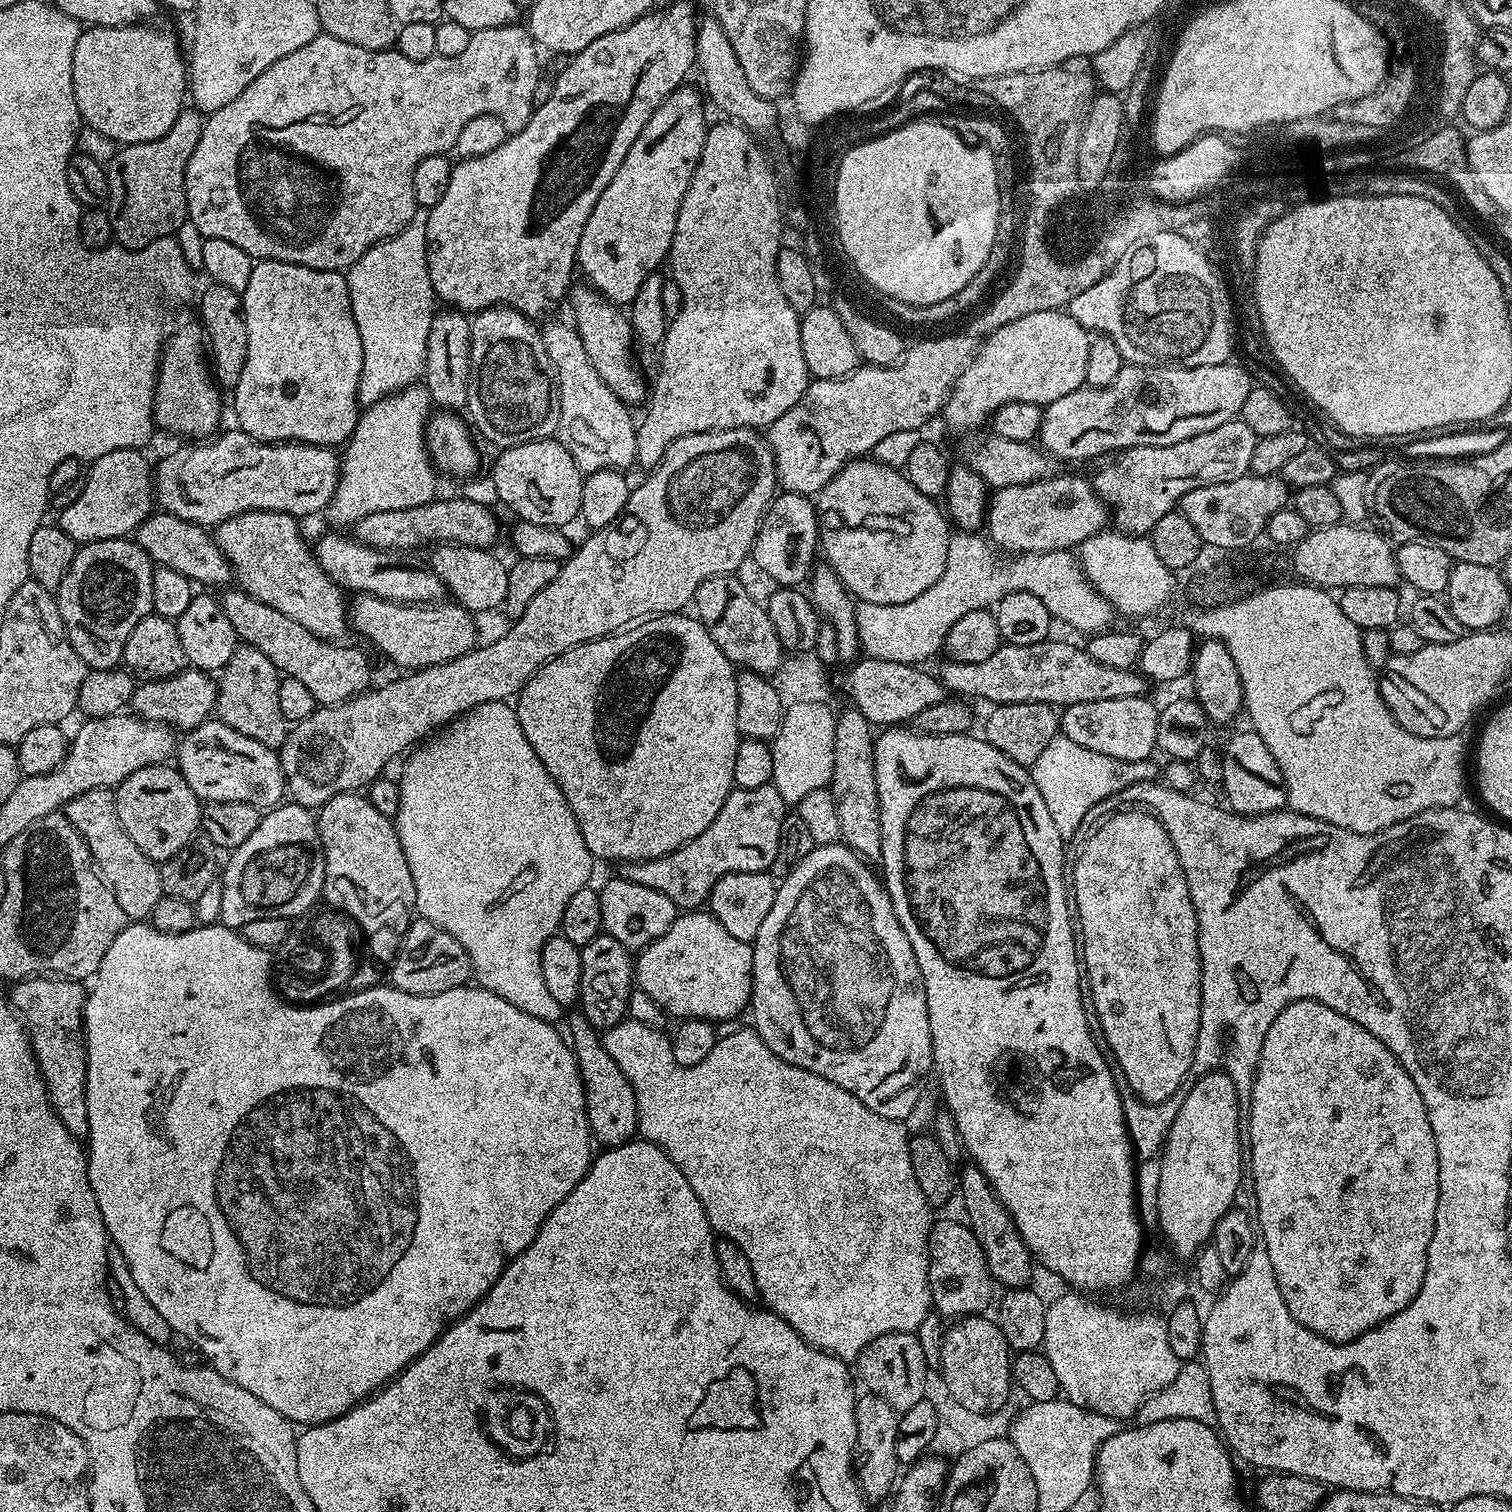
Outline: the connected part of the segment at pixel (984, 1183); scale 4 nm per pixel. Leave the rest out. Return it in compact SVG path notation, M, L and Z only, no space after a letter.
M971 1162L965 1163L959 1169L958 1200L964 1203L963 1219L974 1234L974 1238L978 1238L978 1246L982 1246L982 1254L986 1254L986 1266L990 1270L993 1281L999 1287L1001 1284L1001 1289L1004 1290L1029 1287L1033 1283L1031 1281L1033 1254L1026 1246L1020 1231L1014 1226L1006 1206L1002 1206L998 1194L990 1186L986 1174L982 1174L982 1170Z

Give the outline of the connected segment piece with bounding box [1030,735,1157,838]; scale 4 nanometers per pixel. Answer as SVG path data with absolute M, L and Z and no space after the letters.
M1056 735L1047 743L1046 750L1038 755L1030 767L1034 786L1038 786L1038 794L1046 801L1050 810L1050 818L1054 818L1054 826L1058 826L1058 834L1071 838L1080 828L1080 823L1088 816L1091 808L1099 806L1103 800L1111 798L1115 792L1130 790L1136 784L1152 782L1157 779L1156 768L1151 759L1138 762L1126 762L1106 758L1106 754L1097 754L1095 750L1086 750L1086 746L1078 746L1078 742L1070 742L1070 738Z

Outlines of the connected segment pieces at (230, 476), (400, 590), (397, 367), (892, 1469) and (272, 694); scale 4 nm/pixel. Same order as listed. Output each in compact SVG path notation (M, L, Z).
M239 430L223 432L211 438L181 443L184 444L181 448L174 449L157 464L155 461L152 491L155 503L163 511L201 526L215 526L226 518L254 510L305 518L304 516L312 516L315 512L323 513L327 509L338 486L341 464L341 457L332 453L335 451L331 447L295 442L264 444Z
M330 530L314 544L316 561L331 580L343 586L349 593L377 596L395 604L434 604L446 596L444 583L434 574L431 567L419 564L415 555L407 551L383 552L366 546L351 535L339 536L339 531Z
M417 210L402 231L370 246L347 269L352 313L354 322L358 322L358 338L362 338L362 374L358 382L361 405L369 406L400 392L424 375L426 338L430 338L430 322L438 308L426 258L427 221L427 211Z
M871 1394L857 1395L854 1406L854 1422L856 1423L854 1475L865 1501L884 1499L887 1501L897 1483L898 1473L902 1468L896 1441L899 1421L899 1415L892 1409L890 1402L886 1402L886 1398L878 1398Z
M237 647L236 653L230 658L230 662L226 662L218 676L215 715L223 724L230 726L230 730L238 730L238 734L246 734L246 738L254 738L254 742L262 742L262 746L267 748L280 749L290 731L290 721L286 714L282 714L282 706L278 706L278 686L281 679L281 672L274 666L274 662L270 662L270 658L266 658L266 654L262 654L262 650Z

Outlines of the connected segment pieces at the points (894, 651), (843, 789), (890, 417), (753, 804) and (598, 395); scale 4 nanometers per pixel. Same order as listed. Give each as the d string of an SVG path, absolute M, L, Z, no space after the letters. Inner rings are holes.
M953 531L948 537L948 565L942 570L942 578L938 578L930 590L901 604L865 600L857 603L856 625L861 649L874 660L923 665L923 660L943 649L944 639L962 614L970 614L970 610L979 608L991 609L1003 596L1015 592L1038 594L1046 610L1050 610L1053 621L1065 620L1076 632L1095 634L1113 627L1112 603L1094 590L1080 569L1079 559L1071 551L1022 552L1004 558L1008 560L999 560L995 554L983 535Z
M851 706L845 708L844 713L839 713L836 722L834 772L830 791L837 804L838 821L841 826L840 840L847 844L861 860L876 862L879 861L882 850L882 826L880 825L880 803L878 802L878 782L876 781L876 759L874 758L874 750L876 749L874 728L868 723L867 718L857 712L855 708Z
M967 334L961 336L936 336L933 340L920 340L916 345L909 347L905 351L902 359L894 364L868 364L867 366L858 366L848 376L842 378L826 378L825 380L813 379L808 385L808 389L802 394L802 398L798 398L798 402L794 406L790 406L790 410L786 410L786 414L782 414L782 418L778 418L773 424L768 425L766 429L766 439L774 454L774 462L776 463L776 478L779 487L786 492L797 492L809 498L815 497L822 491L829 482L833 480L842 469L852 460L859 460L867 457L869 453L876 449L878 442L882 442L882 438L886 438L890 434L894 434L898 430L920 430L923 424L931 418L932 415L939 413L944 407L944 402L948 395L952 393L956 387L956 380L962 374L962 370L969 362L972 361L974 355L973 337Z
M772 783L754 790L733 787L726 802L722 802L722 810L718 810L718 818L714 818L698 838L662 858L621 863L619 875L630 882L638 882L638 886L650 886L650 890L666 894L677 909L699 909L707 905L718 878L731 872L766 872L771 869L778 854L778 838L782 838L785 815L785 802Z
M571 323L548 324L540 328L542 346L550 354L550 362L556 371L558 382L558 402L560 417L556 427L556 436L570 450L574 462L581 473L597 472L614 468L628 470L636 464L637 421L632 421L629 405L617 398L614 390L598 378L598 370L590 363L586 346Z

